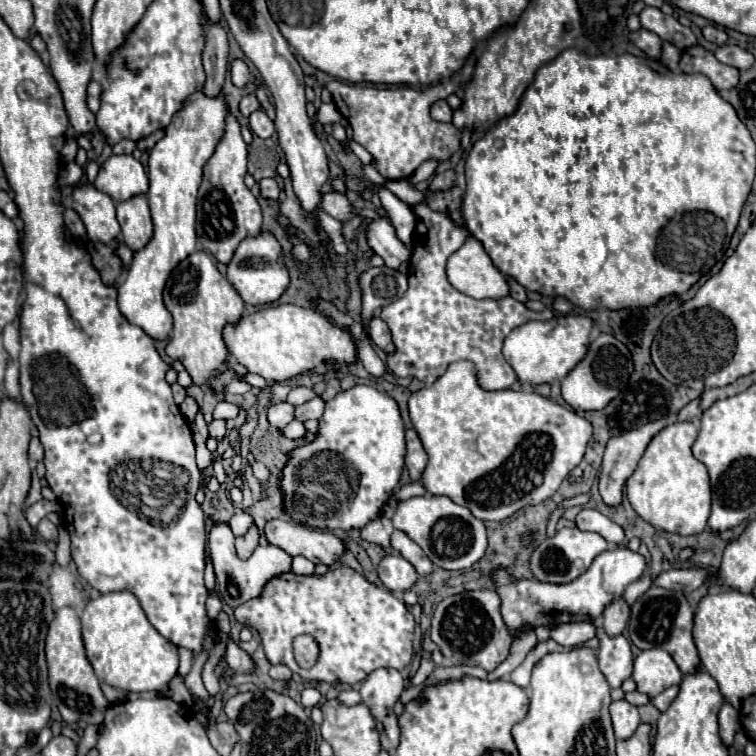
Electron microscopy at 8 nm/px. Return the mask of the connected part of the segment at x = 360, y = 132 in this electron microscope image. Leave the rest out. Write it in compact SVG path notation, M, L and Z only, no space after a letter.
M475 53L469 55L465 65L451 79L421 89L413 87L377 89L377 87L349 85L343 81L331 81L327 89L331 91L333 103L337 105L339 113L349 121L353 129L353 139L375 157L377 161L375 167L387 179L409 179L423 161L427 159L447 161L459 149L459 139L461 139L459 129L453 123L441 123L431 119L429 107L439 99L447 99L461 85L467 85L471 81L473 67L475 67Z

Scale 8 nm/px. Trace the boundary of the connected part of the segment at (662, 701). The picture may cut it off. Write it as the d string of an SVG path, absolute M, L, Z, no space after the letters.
M673 685L673 687L669 687L669 689L665 689L663 693L659 693L657 697L653 697L653 705L663 713L663 711L667 711L667 707L673 703L673 699L677 697L677 693L679 693L679 685Z

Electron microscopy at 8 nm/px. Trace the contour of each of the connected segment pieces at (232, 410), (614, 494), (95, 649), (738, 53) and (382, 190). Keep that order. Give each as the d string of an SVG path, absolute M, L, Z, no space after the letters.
M221 401L213 409L213 419L233 419L233 417L237 417L237 413L239 413L239 407L237 405Z
M667 415L667 419L657 419L655 423L645 423L639 429L625 431L623 435L615 435L607 441L601 479L599 479L599 491L605 503L609 505L621 503L621 489L625 481L633 475L649 441L669 421L671 421L671 415Z
M115 591L89 599L81 611L83 641L87 657L95 669L97 679L121 691L163 691L169 681L177 675L179 653L177 647L159 635L159 631L149 623L145 611L141 609L137 597L129 591Z
M721 45L721 47L717 47L717 49L715 49L715 57L717 57L721 63L733 65L733 67L737 67L737 69L741 69L741 71L747 69L747 67L751 67L751 65L755 63L755 57L753 57L749 51L737 47L737 45Z
M379 187L379 197L383 203L383 209L387 211L391 225L397 229L397 237L405 243L413 241L413 233L415 233L415 215L411 211L409 205L405 205L403 201L399 201L387 187Z

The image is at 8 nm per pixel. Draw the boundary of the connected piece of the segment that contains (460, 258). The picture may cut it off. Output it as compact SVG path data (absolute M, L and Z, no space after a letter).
M467 235L465 245L451 255L447 275L453 287L473 299L499 299L509 295L503 273L493 265L483 245L473 235Z

